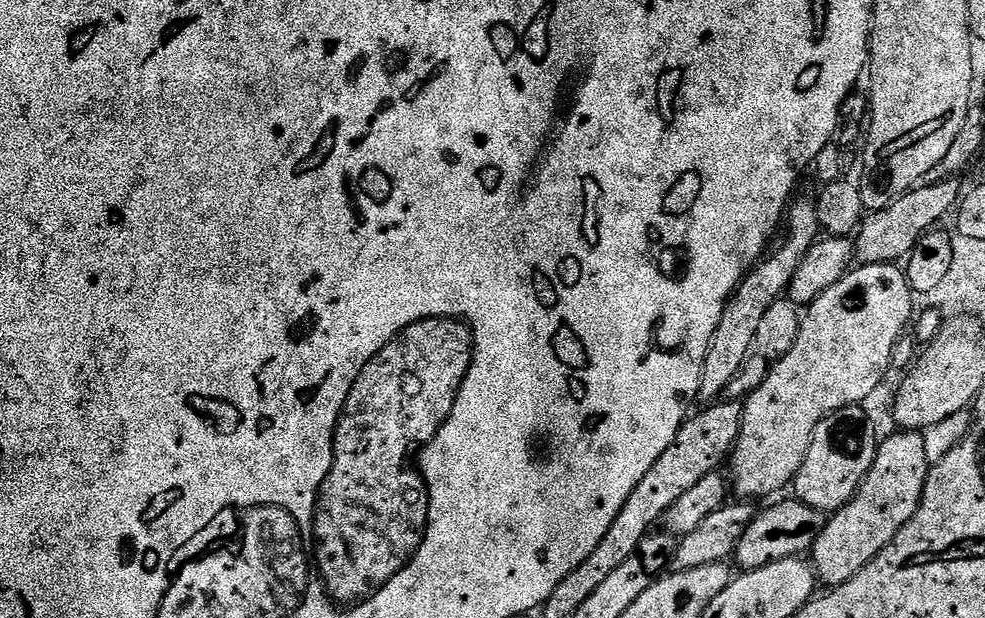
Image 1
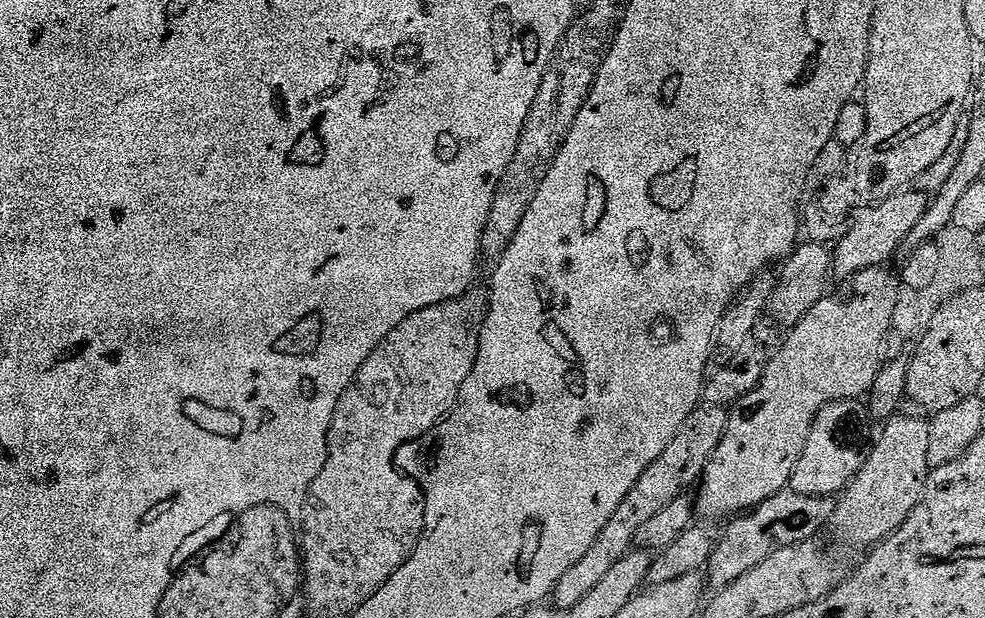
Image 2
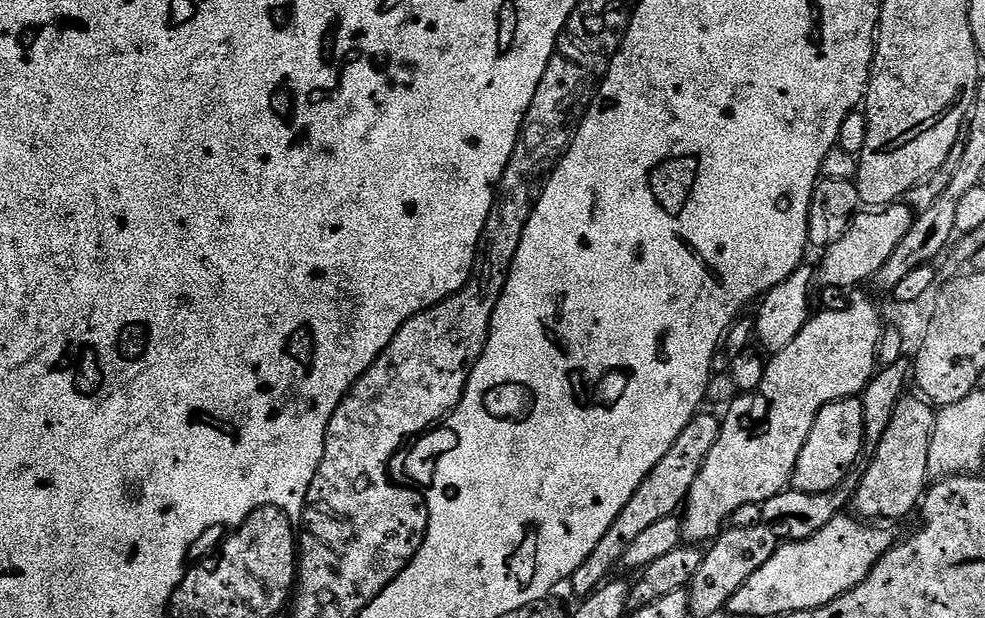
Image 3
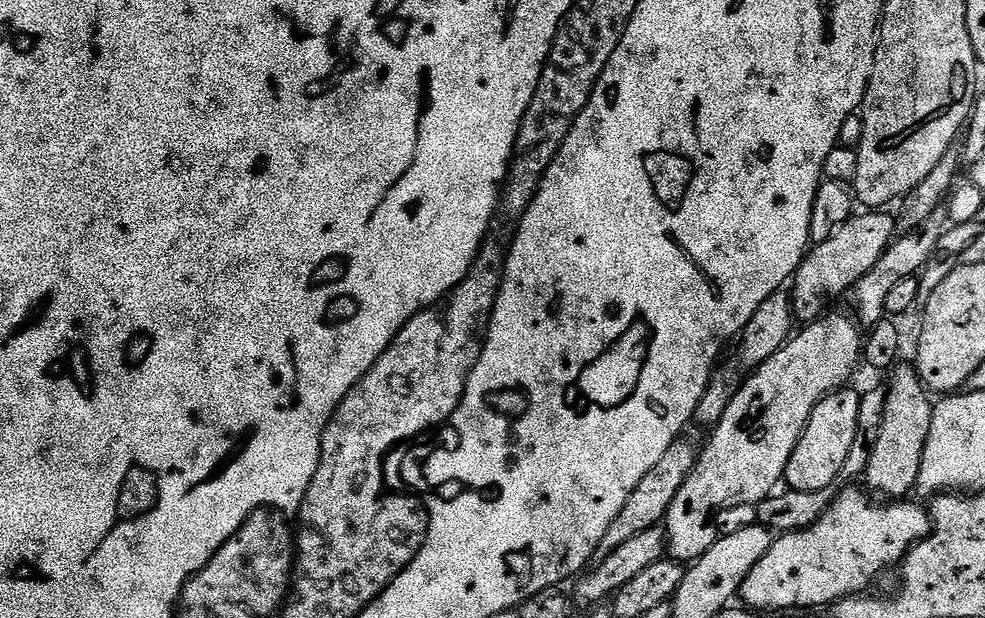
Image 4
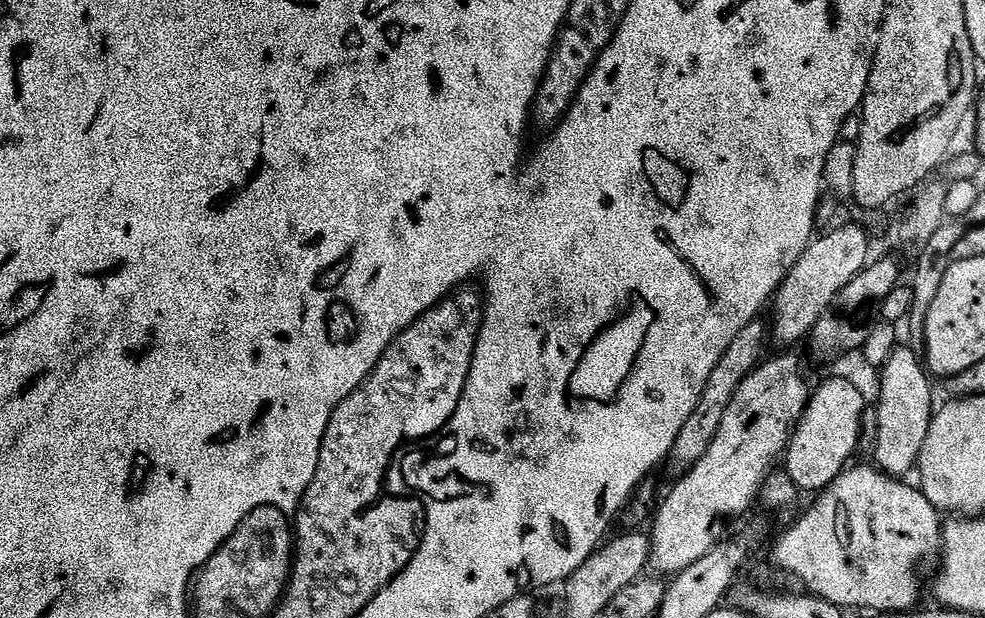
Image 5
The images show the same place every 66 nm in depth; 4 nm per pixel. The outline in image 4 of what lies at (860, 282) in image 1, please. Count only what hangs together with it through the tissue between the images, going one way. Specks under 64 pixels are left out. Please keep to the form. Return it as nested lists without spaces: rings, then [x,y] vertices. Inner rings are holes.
[[[825,314],[819,320],[811,321],[807,326],[795,333],[791,340],[788,340],[782,350],[778,350],[778,354],[774,354],[770,358],[766,358],[766,362],[762,362],[762,366],[758,366],[755,372],[751,373],[745,379],[744,385],[738,390],[738,394],[734,394],[734,398],[730,402],[730,406],[726,406],[726,414],[722,414],[722,418],[711,429],[712,437],[708,440],[708,445],[702,448],[702,451],[696,457],[696,465],[690,474],[690,478],[686,478],[686,486],[682,486],[682,490],[678,490],[678,498],[674,498],[674,502],[670,506],[666,517],[666,552],[673,560],[681,562],[695,562],[702,554],[706,554],[706,550],[710,550],[710,546],[714,546],[714,542],[718,538],[716,532],[716,524],[712,519],[719,512],[724,512],[727,508],[736,508],[739,504],[752,504],[751,506],[759,506],[769,499],[781,487],[784,479],[784,471],[790,462],[790,458],[794,454],[794,450],[798,446],[798,442],[802,438],[802,434],[806,430],[806,422],[810,422],[810,414],[814,410],[814,406],[818,406],[818,402],[822,398],[826,398],[832,392],[838,392],[851,381],[853,372],[857,369],[862,360],[862,335],[861,329],[858,327],[855,319],[844,316],[831,316]]]

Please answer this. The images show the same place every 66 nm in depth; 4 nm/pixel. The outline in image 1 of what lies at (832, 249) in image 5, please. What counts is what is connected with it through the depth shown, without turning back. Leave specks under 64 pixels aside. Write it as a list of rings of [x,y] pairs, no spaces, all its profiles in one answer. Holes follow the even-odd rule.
[[[946,179],[939,184],[924,184],[893,200],[886,208],[868,212],[859,223],[854,236],[854,256],[860,264],[900,262],[920,239],[937,227],[944,215],[955,209],[961,195],[959,179]]]

